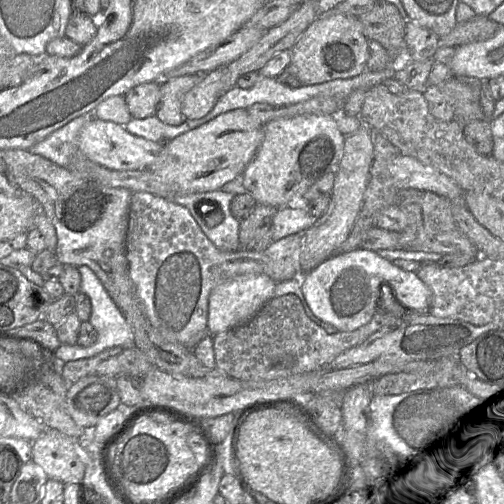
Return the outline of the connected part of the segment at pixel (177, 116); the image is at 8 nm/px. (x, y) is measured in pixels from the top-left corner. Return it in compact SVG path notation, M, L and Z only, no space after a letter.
M191 74L173 78L160 84L160 102L155 116L163 123L178 126L186 121L181 112L185 94L202 79L204 74Z

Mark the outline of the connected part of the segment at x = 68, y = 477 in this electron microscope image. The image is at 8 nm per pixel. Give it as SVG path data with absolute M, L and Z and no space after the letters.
M45 429L42 435L32 442L32 461L45 471L48 479L59 480L64 484L81 484L88 464L87 441L72 438L54 429Z

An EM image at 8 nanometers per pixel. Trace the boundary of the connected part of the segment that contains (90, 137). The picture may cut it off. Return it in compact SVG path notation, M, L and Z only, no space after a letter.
M93 118L82 128L78 146L91 161L112 170L145 170L160 156L165 143L146 140L129 133L124 126Z

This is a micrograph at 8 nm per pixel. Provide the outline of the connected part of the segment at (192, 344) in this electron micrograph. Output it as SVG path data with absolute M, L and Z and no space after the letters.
M142 191L133 192L131 197L126 256L130 277L150 322L164 338L188 349L194 349L206 335L210 335L207 330L209 295L216 286L238 275L272 276L271 260L264 251L222 251L207 238L186 207Z

